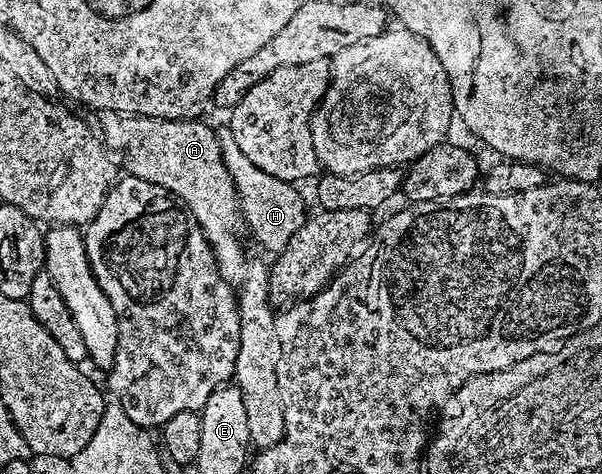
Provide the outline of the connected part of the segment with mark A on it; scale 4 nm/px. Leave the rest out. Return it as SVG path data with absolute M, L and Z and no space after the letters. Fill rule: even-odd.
M103 113L100 116L99 125L97 124L98 132L101 134L101 140L108 150L112 154L118 155L120 153L123 156L123 165L130 176L137 179L145 179L145 183L157 183L157 187L165 187L173 195L177 195L183 202L189 207L189 211L197 219L197 223L203 229L205 239L209 243L209 247L213 251L215 256L215 262L217 267L221 271L221 275L225 279L225 283L229 283L235 291L235 302L237 303L237 311L239 312L239 322L241 323L241 347L237 347L237 363L235 364L235 376L233 383L240 389L241 395L245 399L245 415L249 422L249 439L252 446L256 450L262 451L273 447L273 443L277 443L282 439L285 433L285 407L281 403L281 387L277 387L277 359L279 358L279 344L277 343L277 331L275 330L275 315L277 312L276 306L273 304L273 298L270 293L270 275L268 273L268 262L258 261L255 257L250 257L247 254L247 249L243 246L243 233L245 235L245 224L243 220L242 207L239 205L238 191L235 189L232 175L229 173L227 167L225 167L225 161L222 158L221 147L218 146L217 135L214 128L209 124L206 125L206 120L192 119L186 121L185 119L157 119L156 117L142 117L141 115L132 115L131 113Z

